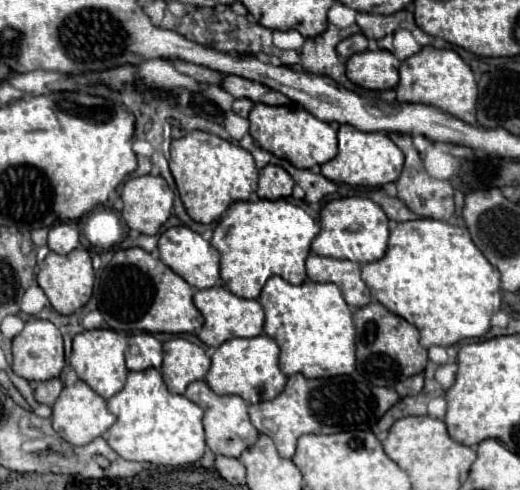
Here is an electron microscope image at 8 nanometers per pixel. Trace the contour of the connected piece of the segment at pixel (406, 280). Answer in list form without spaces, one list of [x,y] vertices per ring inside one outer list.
[[[433,218],[399,222],[389,234],[389,246],[381,260],[361,266],[361,278],[369,286],[371,296],[387,310],[415,324],[421,334],[421,346],[453,346],[465,338],[481,338],[489,332],[491,316],[501,306],[499,270],[487,262],[481,250],[473,244],[463,226],[453,226]]]

